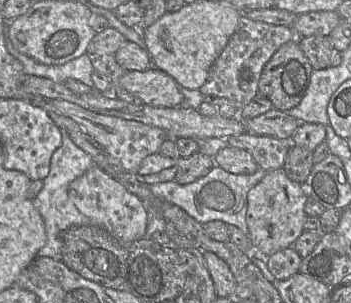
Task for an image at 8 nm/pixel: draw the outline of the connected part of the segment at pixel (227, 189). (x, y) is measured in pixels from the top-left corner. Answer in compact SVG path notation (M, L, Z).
M215 164L205 176L192 183L180 185L173 180L151 184L149 187L155 197L162 198L180 207L200 224L219 220L239 228L248 236L246 223L247 195L249 190L253 188L265 174L266 171L262 168L258 168L253 174L232 174Z

